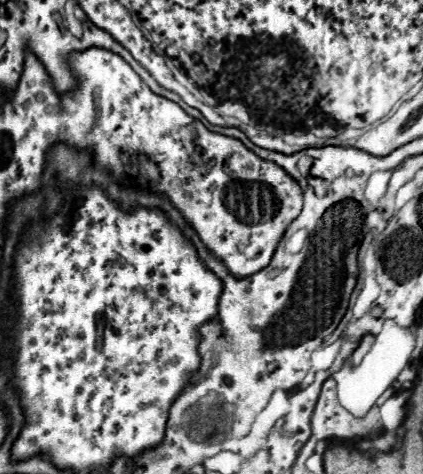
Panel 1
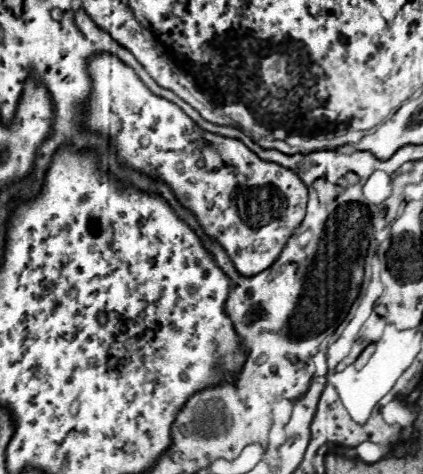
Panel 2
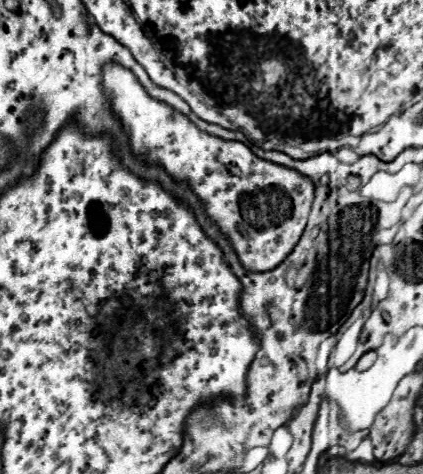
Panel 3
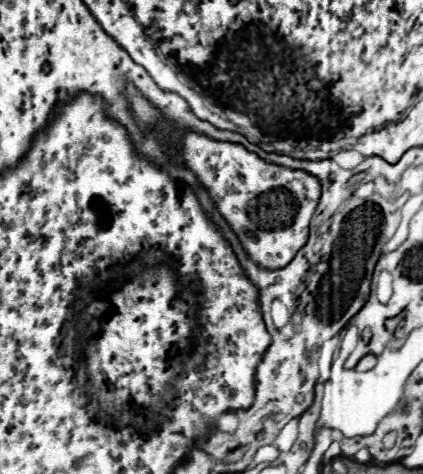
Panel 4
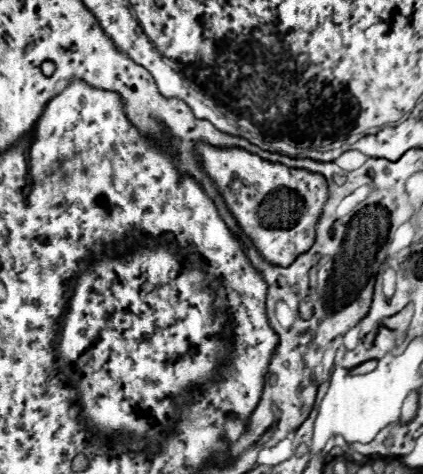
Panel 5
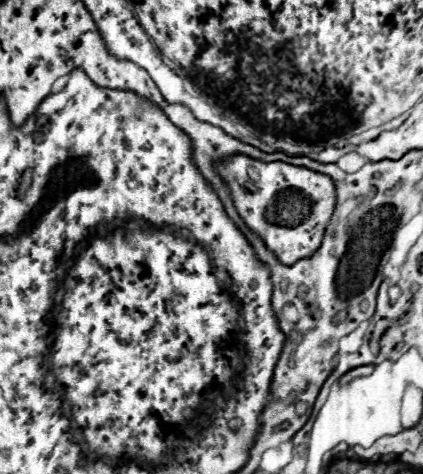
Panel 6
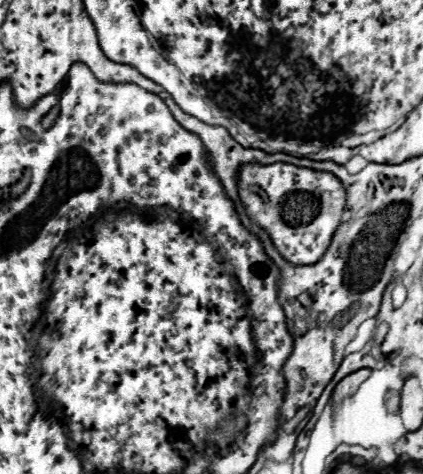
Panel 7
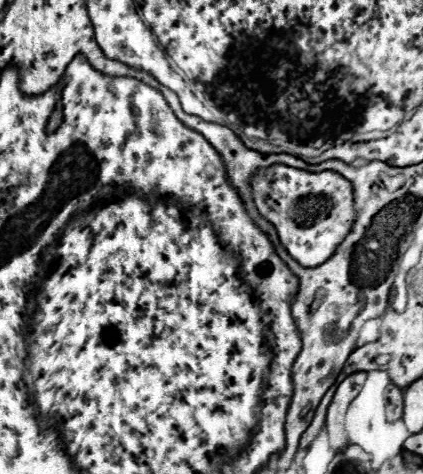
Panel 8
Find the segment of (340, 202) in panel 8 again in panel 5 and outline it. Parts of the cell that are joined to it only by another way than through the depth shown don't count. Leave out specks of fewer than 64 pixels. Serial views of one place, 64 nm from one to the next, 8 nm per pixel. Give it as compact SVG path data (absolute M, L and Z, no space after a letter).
M198 144L196 150L204 170L216 182L240 228L252 238L258 252L268 262L290 266L300 254L312 248L316 240L316 224L328 202L328 182L322 174L268 162L238 148L220 150Z

